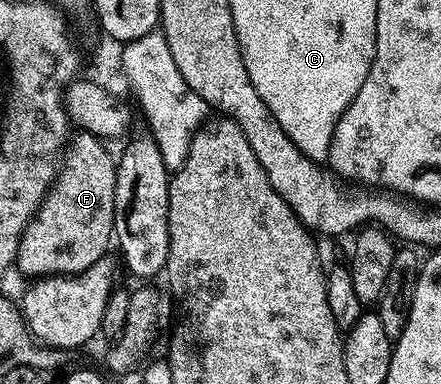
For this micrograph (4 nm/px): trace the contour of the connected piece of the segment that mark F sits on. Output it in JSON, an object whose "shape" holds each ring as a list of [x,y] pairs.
{"shape":[[[77,132],[68,139],[65,163],[56,171],[53,187],[23,232],[16,269],[32,276],[82,274],[110,253],[115,216],[117,163],[102,139]]]}

